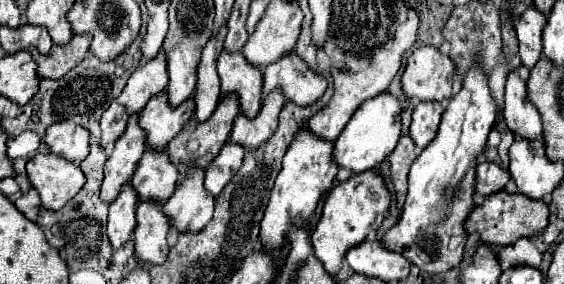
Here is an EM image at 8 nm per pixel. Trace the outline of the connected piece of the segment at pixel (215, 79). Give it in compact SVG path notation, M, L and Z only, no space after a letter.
M221 26L217 34L209 38L203 48L203 56L197 70L197 88L195 88L195 118L205 122L219 104L219 76L217 76L217 58L223 50L223 40L227 34L227 26Z

